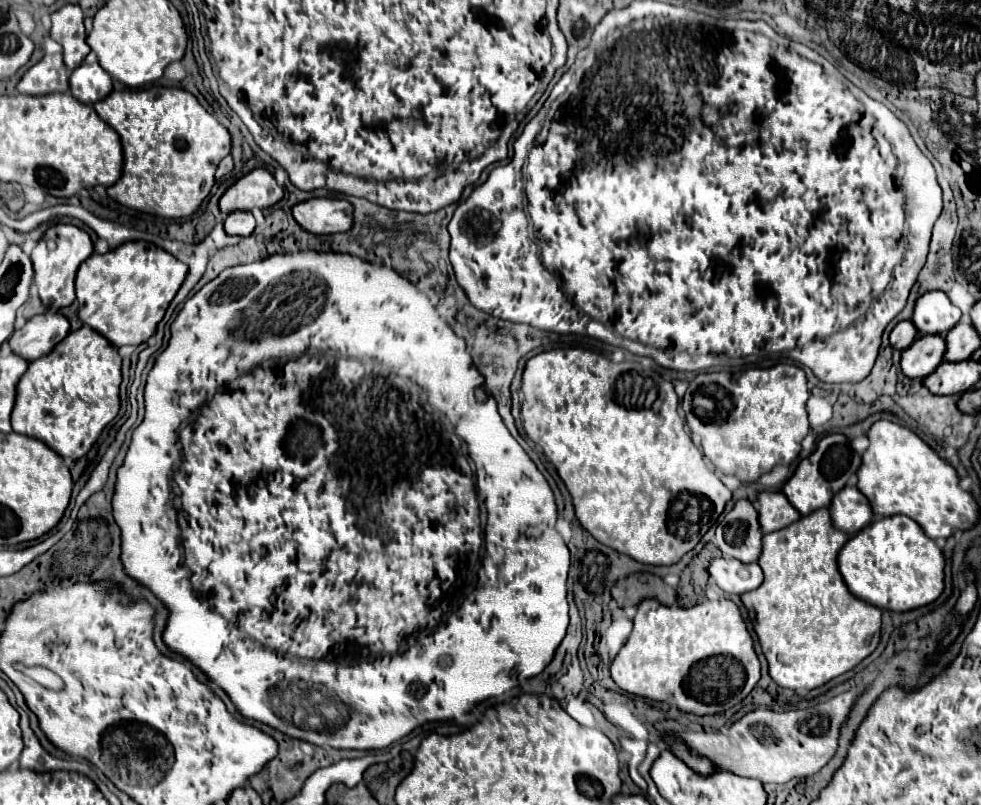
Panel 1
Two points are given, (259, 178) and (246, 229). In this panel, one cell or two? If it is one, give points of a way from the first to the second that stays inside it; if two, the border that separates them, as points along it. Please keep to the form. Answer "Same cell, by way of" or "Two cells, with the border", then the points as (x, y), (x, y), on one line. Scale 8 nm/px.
Two cells, with the border (223, 216), (226, 216), (227, 214), (230, 214), (231, 212), (237, 210), (251, 211)

